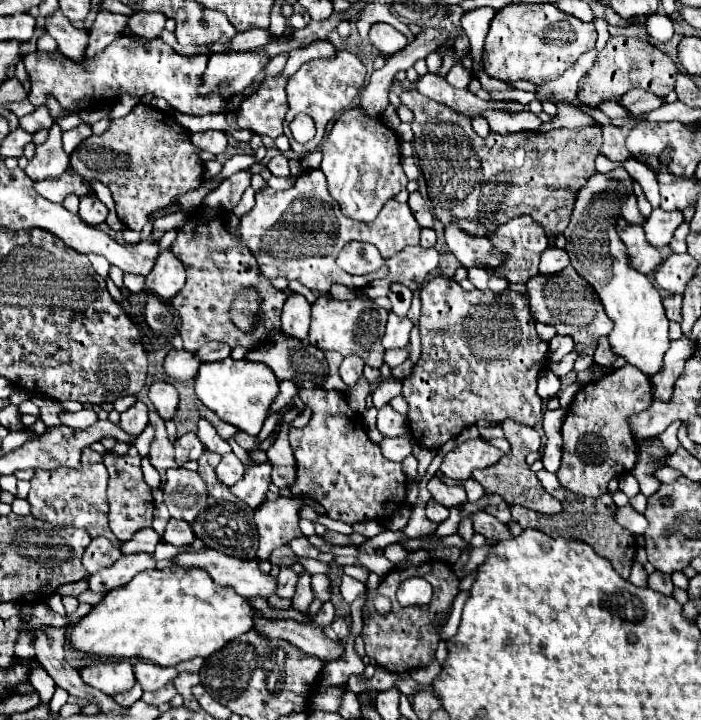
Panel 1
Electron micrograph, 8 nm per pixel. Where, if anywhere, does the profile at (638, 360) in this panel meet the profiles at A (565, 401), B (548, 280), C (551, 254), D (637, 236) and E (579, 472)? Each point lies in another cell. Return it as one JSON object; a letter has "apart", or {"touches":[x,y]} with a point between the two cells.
{"A":"apart","B":{"touches":[597,296]},"C":{"touches":[568,256]},"D":{"touches":[628,252]},"E":{"touches":[638,369]}}

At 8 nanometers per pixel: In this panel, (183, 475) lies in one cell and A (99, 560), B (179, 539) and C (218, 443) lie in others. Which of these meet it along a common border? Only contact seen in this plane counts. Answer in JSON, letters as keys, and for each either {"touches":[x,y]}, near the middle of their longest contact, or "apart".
{"A":"apart","B":{"touches":[182,519]},"C":"apart"}

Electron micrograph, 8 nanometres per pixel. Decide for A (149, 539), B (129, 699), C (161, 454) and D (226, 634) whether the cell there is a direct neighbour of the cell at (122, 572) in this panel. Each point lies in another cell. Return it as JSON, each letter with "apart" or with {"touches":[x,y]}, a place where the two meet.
{"A":{"touches":[138,553]},"B":"apart","C":"apart","D":{"touches":[130,580]}}

